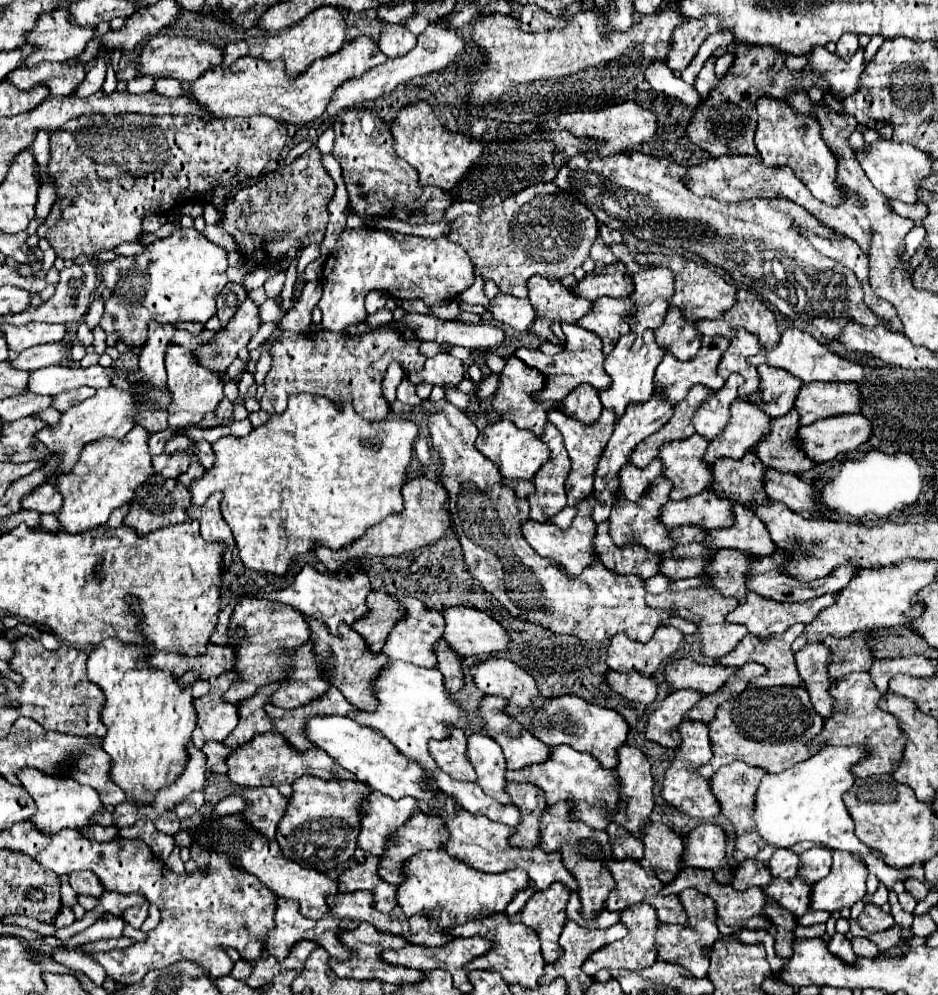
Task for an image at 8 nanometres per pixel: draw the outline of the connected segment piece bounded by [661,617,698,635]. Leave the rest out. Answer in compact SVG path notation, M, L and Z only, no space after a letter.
M671 617L661 623L665 626L673 626L683 632L684 635L694 634L698 631L696 624L688 622L687 620L680 617Z

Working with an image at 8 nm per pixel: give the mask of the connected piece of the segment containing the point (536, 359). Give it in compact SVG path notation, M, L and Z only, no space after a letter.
M561 324L565 340L567 340L567 350L555 356L545 356L541 350L529 350L529 348L519 348L515 352L517 358L521 358L527 366L533 366L537 370L541 370L547 376L547 384L545 388L535 396L541 402L561 402L563 398L567 398L567 394L571 394L577 386L581 384L591 384L597 390L605 390L605 386L609 386L609 376L603 370L603 346L601 346L601 338L597 338L597 334L591 334L591 330L581 330L581 326L577 324Z

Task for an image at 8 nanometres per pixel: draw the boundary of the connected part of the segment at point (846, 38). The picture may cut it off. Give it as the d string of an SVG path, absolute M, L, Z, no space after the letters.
M843 34L843 36L837 40L837 54L839 54L841 58L853 56L857 48L859 48L859 42L857 42L857 36L855 36L855 34Z

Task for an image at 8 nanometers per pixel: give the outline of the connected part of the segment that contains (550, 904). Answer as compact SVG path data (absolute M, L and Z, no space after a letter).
M553 882L553 886L547 890L537 890L529 902L515 916L511 916L513 922L523 922L537 932L547 964L555 962L561 956L559 936L567 920L567 902L569 888L565 888L561 882Z

